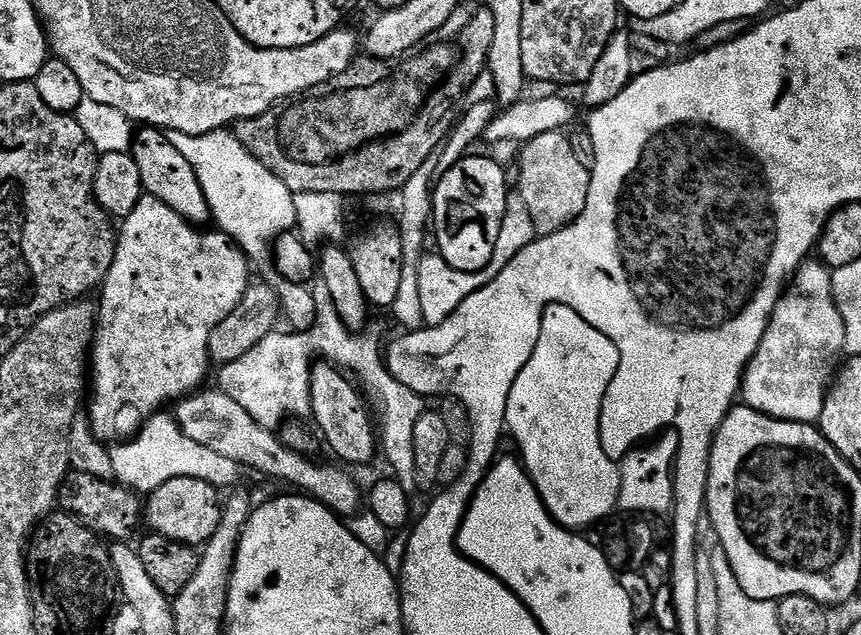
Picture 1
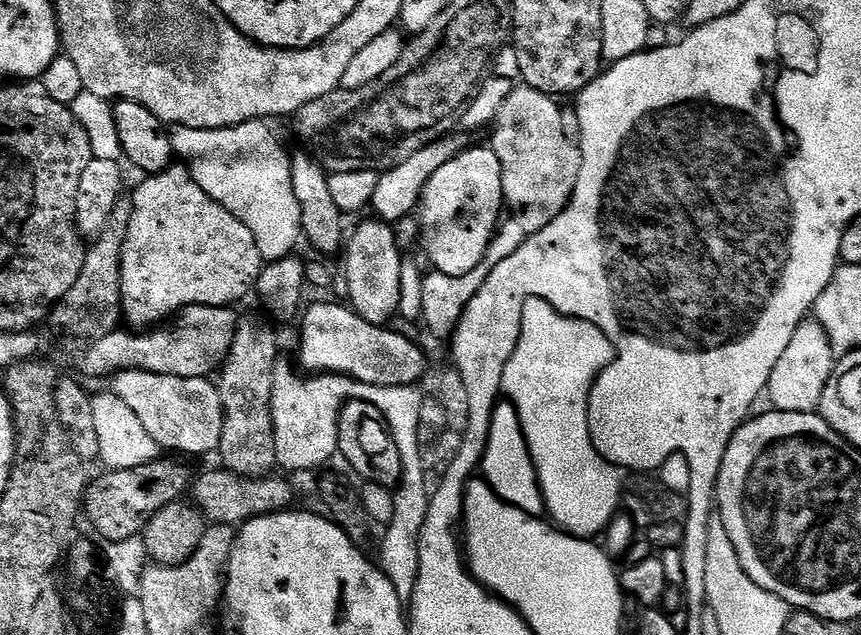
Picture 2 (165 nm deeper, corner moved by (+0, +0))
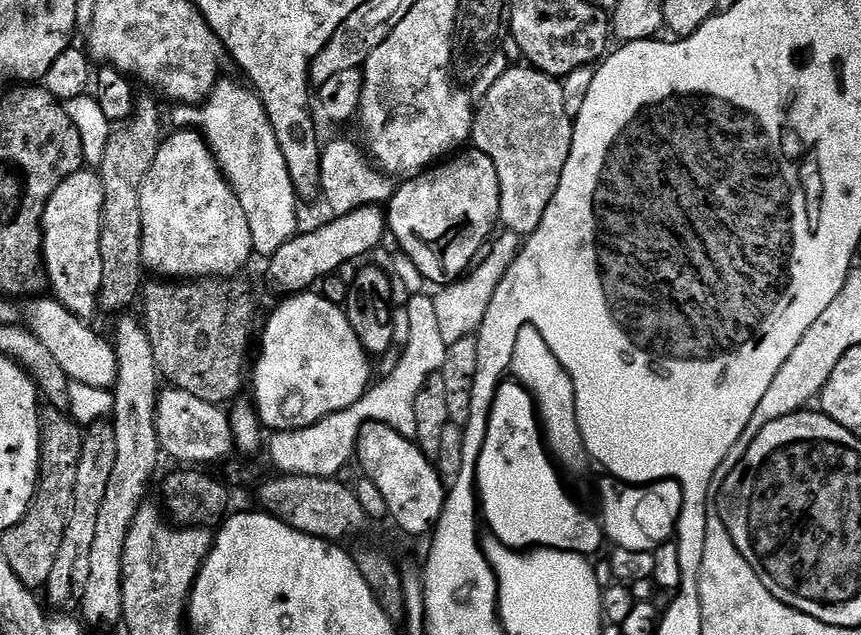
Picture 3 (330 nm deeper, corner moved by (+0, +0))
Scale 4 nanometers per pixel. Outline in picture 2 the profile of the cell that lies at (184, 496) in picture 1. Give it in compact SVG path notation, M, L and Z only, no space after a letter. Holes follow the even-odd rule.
M227 470L221 472L204 472L192 481L190 489L191 503L199 508L209 525L230 524L243 526L261 514L275 514L291 509L292 488L284 480L273 478L256 479L236 476Z

